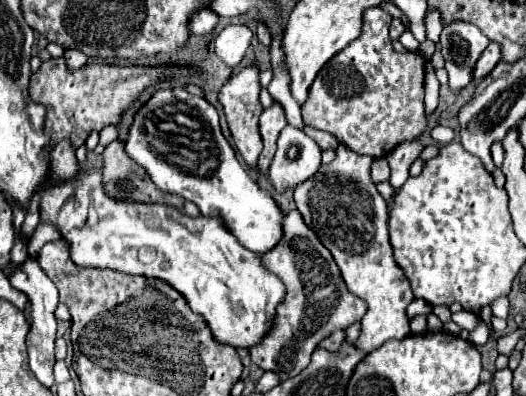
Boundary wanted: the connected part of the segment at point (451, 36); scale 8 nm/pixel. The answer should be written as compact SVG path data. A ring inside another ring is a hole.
M456 21L454 25L444 27L440 45L446 59L444 69L448 71L448 87L452 93L458 93L472 83L472 71L488 43L490 39L486 39L484 33L480 33L480 29L472 23Z

